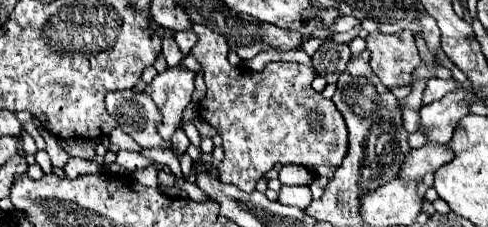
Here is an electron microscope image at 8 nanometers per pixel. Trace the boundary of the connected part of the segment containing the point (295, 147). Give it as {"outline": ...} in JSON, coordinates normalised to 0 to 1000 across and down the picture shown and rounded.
{"outline":[[[391,97],[391,132],[404,150],[404,194],[391,211],[391,238],[408,273],[424,414],[408,449],[408,511],[428,537],[436,564],[445,564],[449,599],[457,608],[457,705],[441,731],[445,784],[457,793],[457,811],[477,811],[494,828],[498,846],[518,846],[523,811],[535,767],[547,767],[568,714],[572,722],[613,722],[625,731],[633,758],[678,784],[691,749],[699,705],[711,687],[711,555],[703,511],[695,511],[695,485],[678,441],[666,441],[637,388],[637,361],[645,344],[645,300],[609,282],[609,273],[559,273],[547,282],[539,317],[514,317],[502,291],[469,291],[465,229],[469,203],[457,159],[428,132],[416,106]]]}

